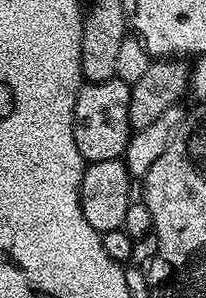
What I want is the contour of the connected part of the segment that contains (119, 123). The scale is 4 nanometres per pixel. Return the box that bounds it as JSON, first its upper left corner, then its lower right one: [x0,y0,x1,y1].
[73,78,131,164]

